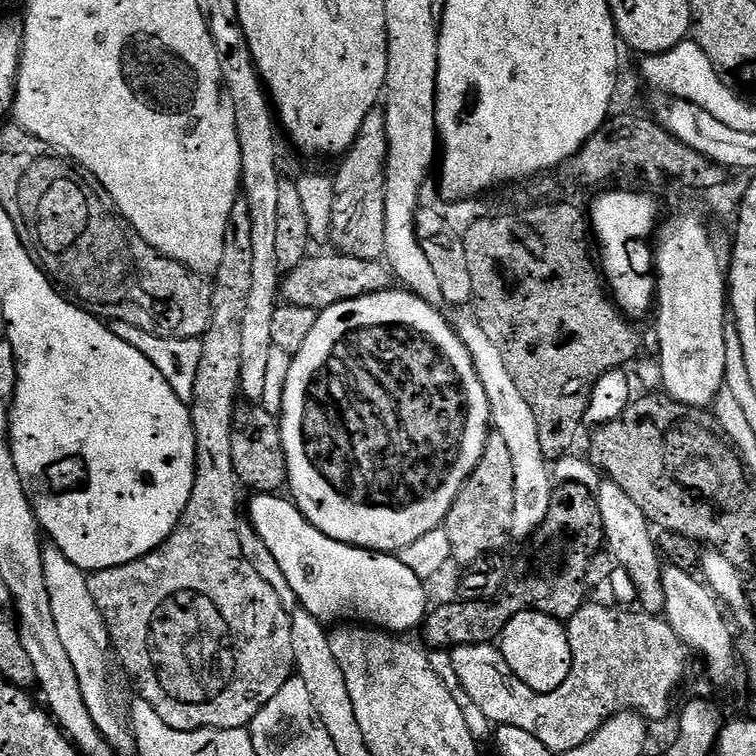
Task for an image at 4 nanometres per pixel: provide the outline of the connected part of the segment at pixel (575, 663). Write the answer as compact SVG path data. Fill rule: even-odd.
M586 602L567 621L572 665L566 682L558 690L530 690L506 666L499 647L492 644L467 644L451 649L459 688L470 694L474 706L493 725L526 730L553 754L566 754L582 746L619 712L637 713L648 722L666 719L672 708L672 695L684 680L684 643L659 615L611 607Z

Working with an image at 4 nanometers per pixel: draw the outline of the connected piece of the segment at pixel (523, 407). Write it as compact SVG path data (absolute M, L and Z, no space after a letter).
M471 315L455 317L454 327L466 350L470 352L470 358L474 362L474 370L478 370L478 378L482 382L482 390L486 390L486 398L490 402L490 414L492 415L491 427L498 434L502 434L506 446L510 450L510 462L514 462L514 518L512 519L511 539L527 541L532 533L542 526L546 518L546 510L550 510L550 498L554 481L548 473L550 461L542 454L542 442L538 442L538 422L534 422L534 410L530 410L526 398L522 398L518 386L514 386L514 378L510 378L510 373L506 371L506 362L502 362L502 354L498 351L498 346L486 338L486 330Z

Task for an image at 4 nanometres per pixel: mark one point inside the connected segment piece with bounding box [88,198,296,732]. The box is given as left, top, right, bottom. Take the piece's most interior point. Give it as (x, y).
(206, 641)

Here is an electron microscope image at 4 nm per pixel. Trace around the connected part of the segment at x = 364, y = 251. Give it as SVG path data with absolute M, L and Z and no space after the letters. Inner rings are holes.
M383 107L372 108L351 148L343 153L340 169L334 173L333 216L330 244L341 256L380 260L386 246L386 202L384 167L388 161L386 114Z

